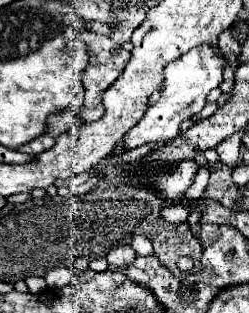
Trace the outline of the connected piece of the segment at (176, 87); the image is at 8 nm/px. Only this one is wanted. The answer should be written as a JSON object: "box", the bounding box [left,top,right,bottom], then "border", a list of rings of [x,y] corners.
{"box":[124,45,226,149],"border":[[[198,45],[184,53],[180,59],[168,63],[164,67],[164,83],[162,83],[162,95],[158,103],[150,105],[144,113],[144,117],[138,121],[136,127],[130,129],[124,137],[124,145],[128,149],[140,147],[144,143],[154,141],[168,141],[174,139],[180,131],[180,123],[190,119],[192,115],[200,113],[206,105],[208,93],[222,83],[222,67],[226,65],[226,59],[220,51],[216,51],[210,45]]]}

